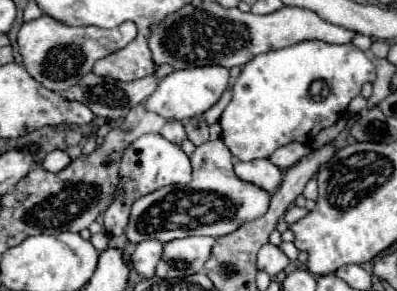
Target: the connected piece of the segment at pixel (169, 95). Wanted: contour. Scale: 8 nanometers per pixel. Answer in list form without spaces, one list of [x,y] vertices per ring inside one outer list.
[[[219,65],[173,71],[165,79],[161,79],[155,93],[145,101],[145,109],[155,111],[165,119],[181,121],[187,117],[197,117],[197,115],[203,115],[207,109],[211,109],[221,99],[227,83],[229,83],[229,69],[219,67]]]

